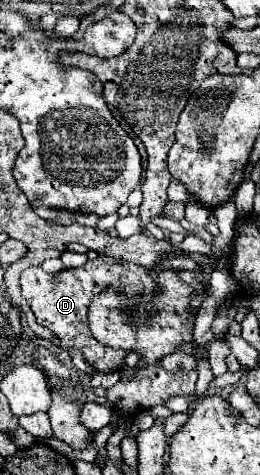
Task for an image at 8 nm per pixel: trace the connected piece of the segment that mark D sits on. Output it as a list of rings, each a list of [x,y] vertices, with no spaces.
[[[98,255],[96,259],[86,261],[80,267],[62,269],[56,275],[44,273],[40,267],[28,267],[20,275],[20,285],[22,285],[22,295],[32,307],[38,325],[50,329],[60,339],[60,349],[80,351],[84,355],[84,361],[100,373],[112,373],[114,369],[120,369],[128,353],[106,347],[90,335],[90,329],[86,323],[88,303],[94,297],[98,297],[102,291],[106,291],[106,287],[114,287],[122,291],[122,295],[138,295],[138,299],[156,299],[158,295],[154,279],[146,275],[142,267],[138,267],[136,263],[108,257],[108,255]]]

